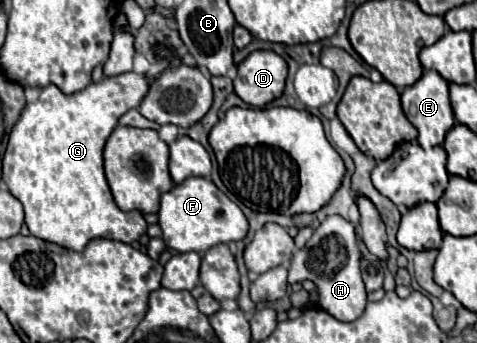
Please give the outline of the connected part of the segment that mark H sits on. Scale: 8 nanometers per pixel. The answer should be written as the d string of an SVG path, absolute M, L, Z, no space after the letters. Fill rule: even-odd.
M338 215L326 217L326 221L312 233L312 239L306 243L306 247L302 251L294 251L292 261L290 261L290 269L288 269L288 283L296 283L296 281L304 281L310 279L318 285L320 289L320 307L326 309L332 317L336 317L338 321L350 323L356 321L366 307L366 291L364 291L364 283L360 277L360 251L356 245L356 233L354 233L354 225L344 221ZM334 235L336 243L340 247L344 247L344 259L334 257L334 263L328 263L328 247L324 247L326 239Z

